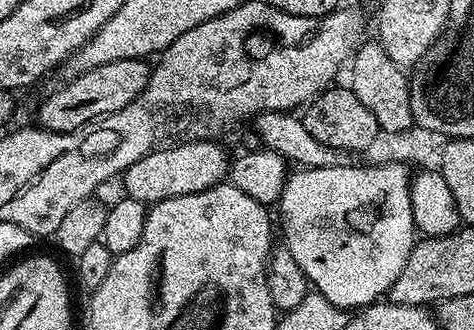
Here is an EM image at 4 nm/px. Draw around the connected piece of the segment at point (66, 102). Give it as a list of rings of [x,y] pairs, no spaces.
[[[144,58],[120,59],[83,71],[73,79],[62,82],[58,91],[51,92],[42,101],[36,122],[46,131],[74,131],[94,119],[103,119],[141,98],[145,94],[150,74],[150,64]]]

